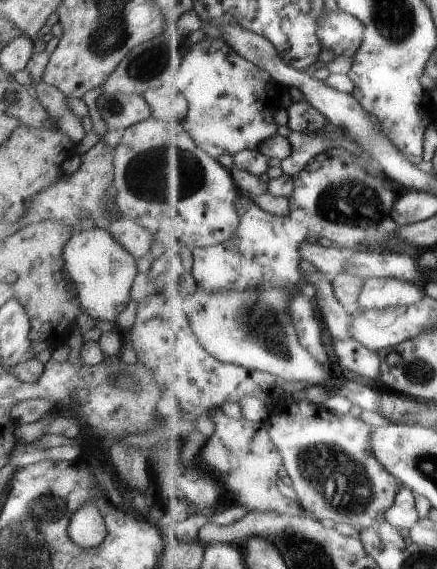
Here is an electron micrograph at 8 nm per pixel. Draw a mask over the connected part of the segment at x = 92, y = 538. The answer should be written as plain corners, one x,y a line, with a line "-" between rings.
87,501
81,509
72,514
68,527
71,541
81,548
101,545
104,536
104,521
95,501

